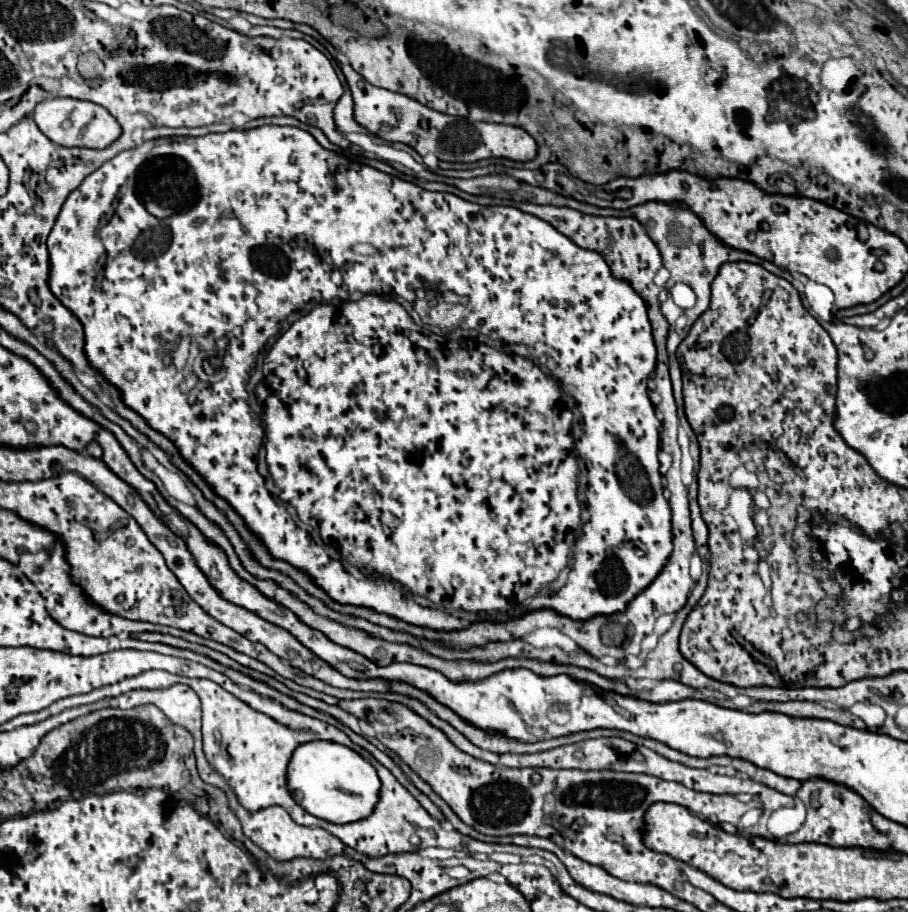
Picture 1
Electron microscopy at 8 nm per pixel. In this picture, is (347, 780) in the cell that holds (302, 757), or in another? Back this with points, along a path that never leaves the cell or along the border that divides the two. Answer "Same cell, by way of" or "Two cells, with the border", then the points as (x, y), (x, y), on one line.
Same cell, by way of (325, 765)

